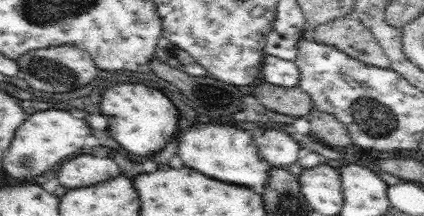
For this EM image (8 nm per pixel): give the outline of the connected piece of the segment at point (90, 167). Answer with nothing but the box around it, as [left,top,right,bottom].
[58,155,120,187]

